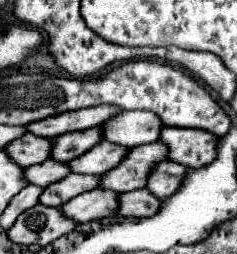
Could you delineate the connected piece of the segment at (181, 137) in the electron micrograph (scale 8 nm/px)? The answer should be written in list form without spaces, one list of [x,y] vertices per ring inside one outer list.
[[[163,126],[159,142],[167,146],[167,158],[185,168],[201,168],[217,156],[217,136],[201,130]]]

